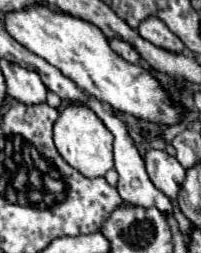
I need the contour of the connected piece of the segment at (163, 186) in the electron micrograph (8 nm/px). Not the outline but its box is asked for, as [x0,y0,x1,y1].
[144,149,184,199]

